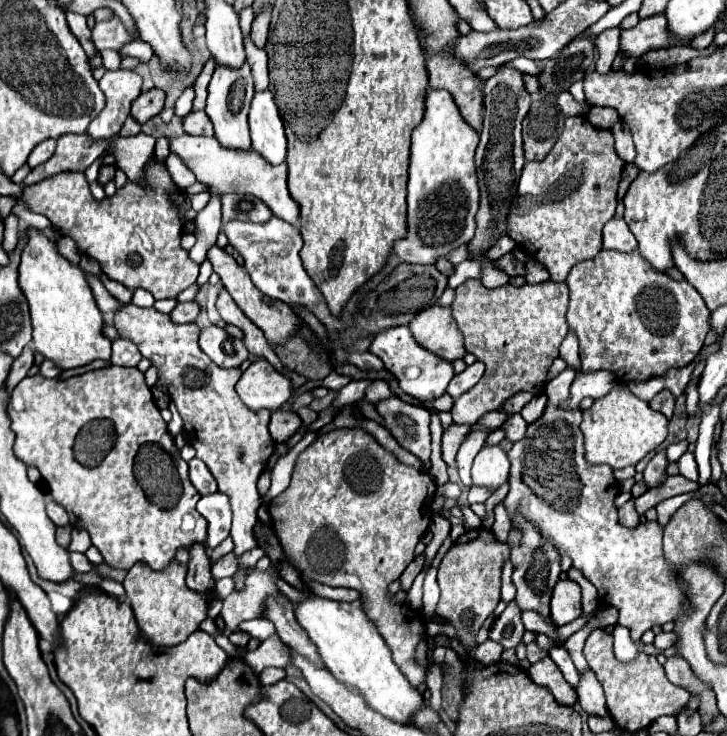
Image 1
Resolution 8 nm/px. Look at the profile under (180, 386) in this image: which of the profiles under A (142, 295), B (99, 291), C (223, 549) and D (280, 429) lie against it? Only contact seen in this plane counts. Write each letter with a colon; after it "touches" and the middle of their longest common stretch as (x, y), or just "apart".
A: touches (140, 306)
B: touches (117, 311)
C: touches (233, 543)
D: touches (269, 429)

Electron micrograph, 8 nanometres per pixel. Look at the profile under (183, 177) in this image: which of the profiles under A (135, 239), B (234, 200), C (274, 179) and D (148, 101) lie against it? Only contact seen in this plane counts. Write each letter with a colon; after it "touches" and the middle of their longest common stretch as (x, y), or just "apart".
A: touches (171, 177)
B: apart
C: touches (185, 165)
D: apart

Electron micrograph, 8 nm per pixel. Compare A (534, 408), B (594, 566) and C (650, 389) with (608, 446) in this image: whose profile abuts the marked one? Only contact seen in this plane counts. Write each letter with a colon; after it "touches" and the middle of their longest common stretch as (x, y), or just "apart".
A: apart
B: touches (584, 447)
C: touches (635, 394)

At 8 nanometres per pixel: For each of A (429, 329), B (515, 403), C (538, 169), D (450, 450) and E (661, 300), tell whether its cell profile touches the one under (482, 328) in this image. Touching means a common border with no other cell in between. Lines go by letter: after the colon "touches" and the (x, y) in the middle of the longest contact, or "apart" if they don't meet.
A: touches (459, 328)
B: touches (515, 394)
C: touches (556, 281)
D: touches (462, 423)
E: touches (568, 304)

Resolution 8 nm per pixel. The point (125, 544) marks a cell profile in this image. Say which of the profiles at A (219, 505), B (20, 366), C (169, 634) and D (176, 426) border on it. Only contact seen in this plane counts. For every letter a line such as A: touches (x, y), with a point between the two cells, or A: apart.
A: touches (203, 518)
B: touches (17, 384)
C: touches (149, 567)
D: touches (169, 432)

